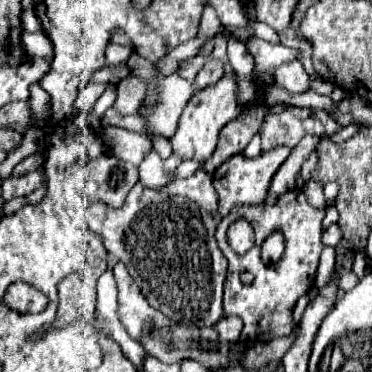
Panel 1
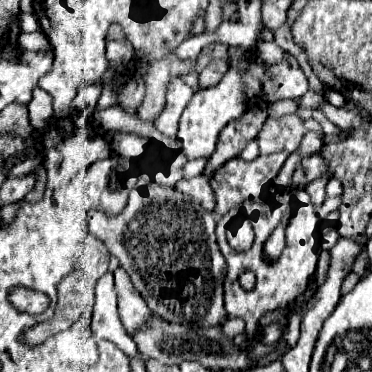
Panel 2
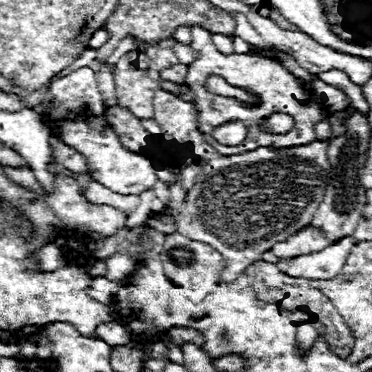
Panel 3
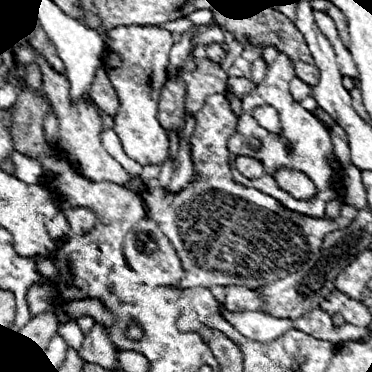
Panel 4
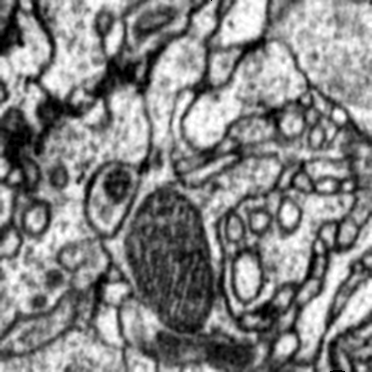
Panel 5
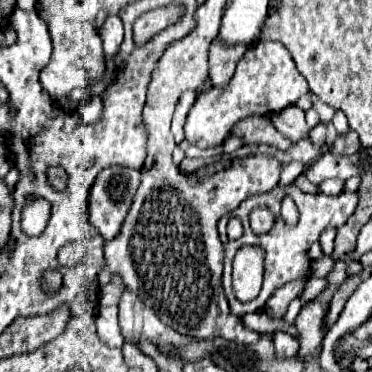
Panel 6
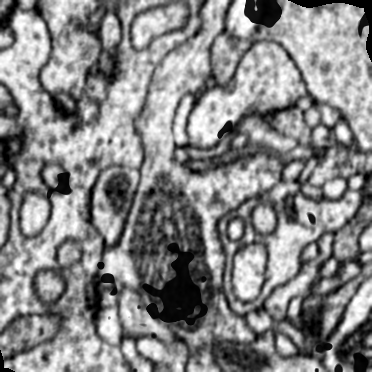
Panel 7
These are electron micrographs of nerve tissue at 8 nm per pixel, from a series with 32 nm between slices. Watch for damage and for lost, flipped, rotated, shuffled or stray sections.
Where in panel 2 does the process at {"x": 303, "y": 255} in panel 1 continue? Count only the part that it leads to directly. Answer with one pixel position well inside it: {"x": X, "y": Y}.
{"x": 279, "y": 284}

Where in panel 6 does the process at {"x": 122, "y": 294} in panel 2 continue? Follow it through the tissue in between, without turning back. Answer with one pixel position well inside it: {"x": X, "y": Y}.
{"x": 111, "y": 294}

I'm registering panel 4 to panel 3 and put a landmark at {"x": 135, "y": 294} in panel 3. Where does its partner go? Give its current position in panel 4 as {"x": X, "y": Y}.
{"x": 84, "y": 248}

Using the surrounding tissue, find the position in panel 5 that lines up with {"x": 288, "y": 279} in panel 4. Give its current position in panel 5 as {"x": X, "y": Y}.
{"x": 162, "y": 322}

